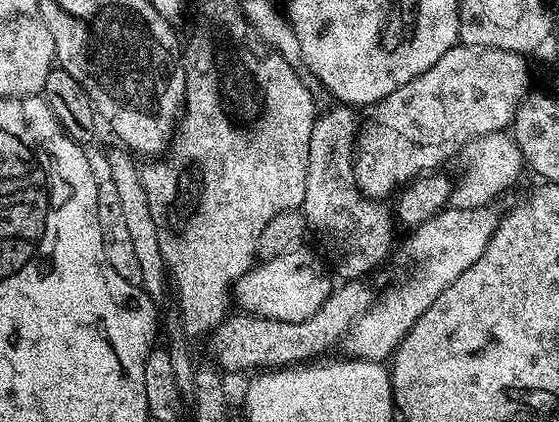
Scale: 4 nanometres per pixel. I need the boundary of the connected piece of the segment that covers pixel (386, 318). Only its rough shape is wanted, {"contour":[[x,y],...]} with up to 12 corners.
{"contour":[[489,204],[446,208],[409,240],[409,279],[343,338],[384,363],[437,297],[483,256]]}

